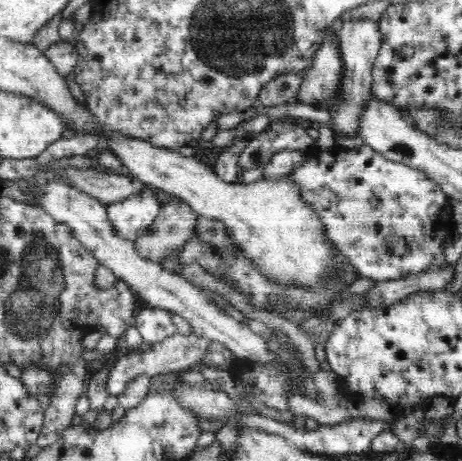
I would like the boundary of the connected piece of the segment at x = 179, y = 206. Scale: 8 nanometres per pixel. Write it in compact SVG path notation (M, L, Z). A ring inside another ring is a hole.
M179 200L162 204L146 234L134 241L136 251L150 261L160 262L174 248L195 236L198 215L188 203L180 203Z

